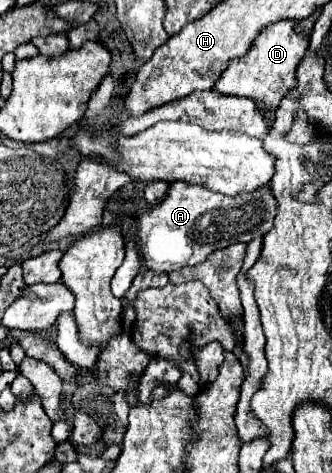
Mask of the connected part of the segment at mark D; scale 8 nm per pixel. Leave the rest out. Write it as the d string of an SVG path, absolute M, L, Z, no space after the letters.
M288 18L278 20L272 26L266 26L256 36L250 50L228 66L228 70L216 82L214 90L218 90L220 94L254 98L254 102L258 102L258 106L266 106L266 110L276 108L280 100L286 96L286 92L294 88L296 68L302 62L310 42L308 34L302 34L296 30L298 26L300 26L300 20L288 20Z

